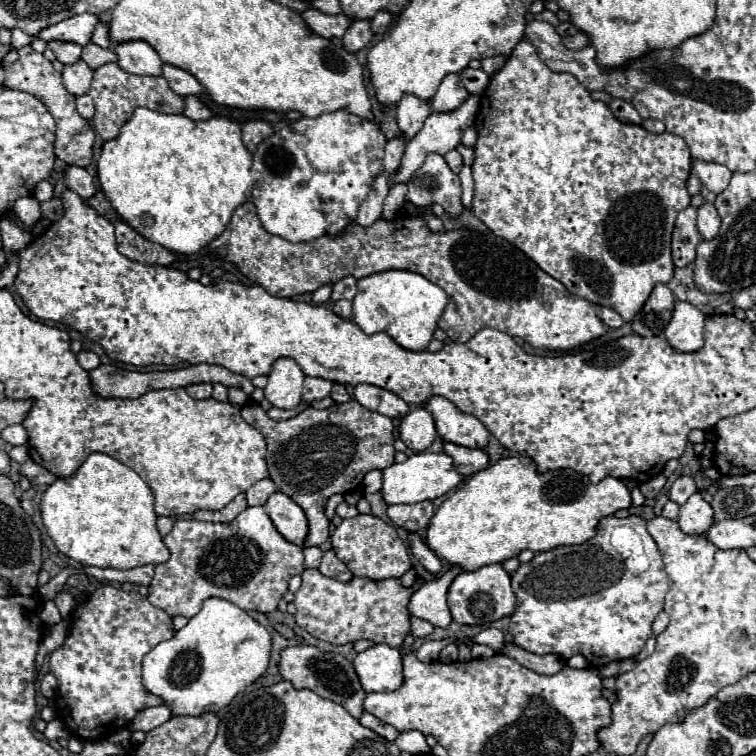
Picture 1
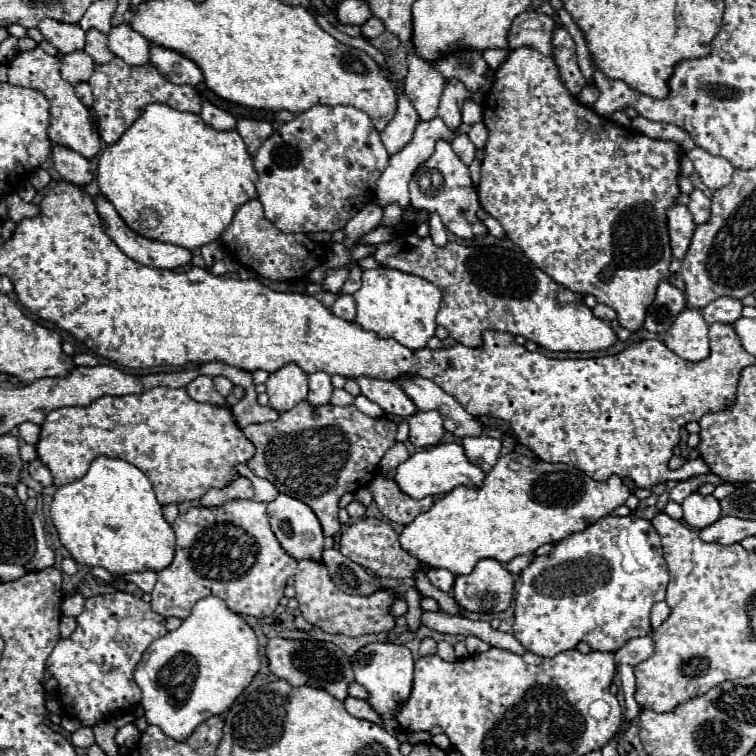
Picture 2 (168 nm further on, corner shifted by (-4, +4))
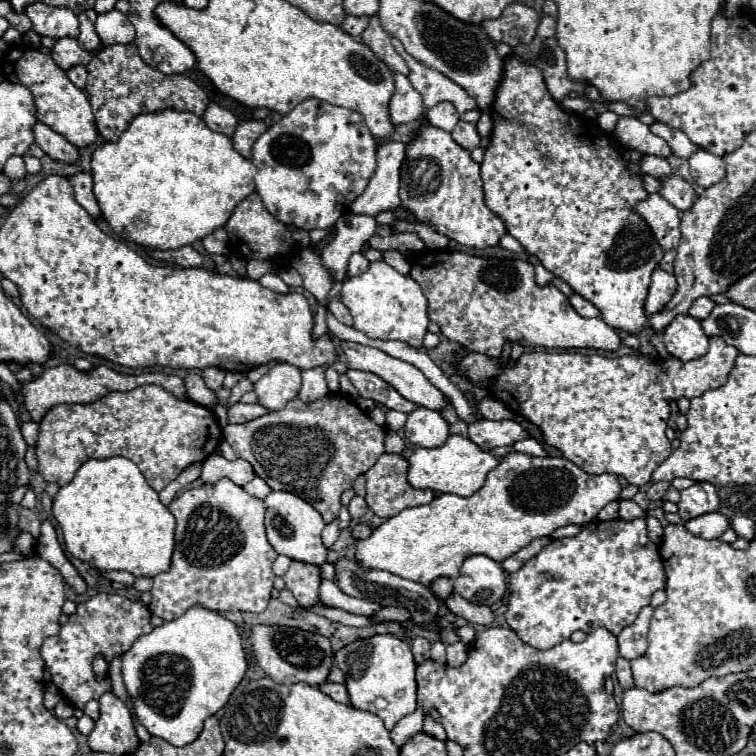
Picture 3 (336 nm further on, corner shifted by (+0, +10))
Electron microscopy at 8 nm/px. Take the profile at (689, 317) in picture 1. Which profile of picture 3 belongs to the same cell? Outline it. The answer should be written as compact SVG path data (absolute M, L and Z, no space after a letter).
M677 314L663 330L663 344L667 352L683 362L701 358L709 348L709 338L701 322L689 314Z

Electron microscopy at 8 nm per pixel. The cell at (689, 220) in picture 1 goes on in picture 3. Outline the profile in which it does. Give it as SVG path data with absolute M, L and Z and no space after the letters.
M651 194L647 200L639 202L635 210L647 220L663 250L673 250L679 246L681 218L679 210L671 202L667 202L661 194Z

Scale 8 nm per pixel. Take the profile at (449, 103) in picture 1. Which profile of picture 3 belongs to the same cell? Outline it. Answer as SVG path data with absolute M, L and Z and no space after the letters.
M441 102L441 104L433 106L431 110L427 110L427 118L433 126L437 126L445 132L451 132L455 128L455 124L459 122L459 114L451 102Z

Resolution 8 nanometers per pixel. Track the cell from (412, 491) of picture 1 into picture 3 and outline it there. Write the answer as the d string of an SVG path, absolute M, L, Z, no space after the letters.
M449 436L447 442L437 448L415 448L407 462L407 482L413 488L429 488L433 492L449 492L459 496L475 494L483 486L487 472L499 464L493 454L479 450L479 446L463 436Z

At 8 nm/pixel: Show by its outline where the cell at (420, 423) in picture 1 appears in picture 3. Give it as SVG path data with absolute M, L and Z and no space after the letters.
M417 408L409 414L405 424L405 438L421 448L437 448L449 436L449 424L445 418L429 408Z

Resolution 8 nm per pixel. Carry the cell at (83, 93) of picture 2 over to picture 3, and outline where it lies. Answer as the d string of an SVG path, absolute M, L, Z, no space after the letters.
M73 66L67 70L67 76L79 90L85 90L85 66Z

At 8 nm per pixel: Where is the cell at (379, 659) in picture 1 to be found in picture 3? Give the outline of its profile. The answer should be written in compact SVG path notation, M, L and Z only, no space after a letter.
M377 634L367 640L357 640L335 654L335 664L345 672L345 686L349 690L351 706L379 716L387 730L417 708L415 660L407 642L391 634Z

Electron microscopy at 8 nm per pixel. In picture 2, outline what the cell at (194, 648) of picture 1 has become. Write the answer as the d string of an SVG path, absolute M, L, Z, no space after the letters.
M209 596L193 606L177 630L167 632L143 652L133 678L143 692L141 706L145 708L147 722L181 742L191 736L201 722L223 714L249 686L257 670L255 632L239 614L231 612L221 598Z

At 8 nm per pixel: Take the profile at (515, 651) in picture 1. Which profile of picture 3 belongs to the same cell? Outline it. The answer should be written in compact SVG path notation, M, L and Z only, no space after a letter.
M387 606L381 612L373 614L373 618L377 622L405 622L407 618L411 618L411 612L407 608L395 608L395 606Z

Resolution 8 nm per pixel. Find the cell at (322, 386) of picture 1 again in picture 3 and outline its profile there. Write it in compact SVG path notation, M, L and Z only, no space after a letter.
M311 368L303 370L303 386L299 390L299 398L303 402L315 402L329 394L325 384L325 368Z

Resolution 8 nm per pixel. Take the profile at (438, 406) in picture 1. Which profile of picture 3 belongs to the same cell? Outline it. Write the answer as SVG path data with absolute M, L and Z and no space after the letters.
M341 342L341 348L345 352L345 358L347 358L347 364L349 368L355 368L355 370L363 370L363 372L373 372L377 374L379 378L383 378L387 384L391 384L403 398L415 402L417 406L425 406L429 410L443 410L447 406L447 398L443 396L443 392L439 388L435 388L427 378L425 374L415 368L413 364L407 364L403 360L397 360L397 358L391 358L389 354L377 350L377 348L369 348L369 346L361 346L361 344L355 344L355 342Z

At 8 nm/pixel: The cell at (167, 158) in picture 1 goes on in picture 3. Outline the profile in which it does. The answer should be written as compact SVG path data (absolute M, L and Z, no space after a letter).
M165 108L165 110L157 110L157 112L149 112L149 114L139 114L129 126L127 130L121 134L119 140L115 142L105 142L103 146L99 146L93 152L93 160L91 160L91 176L93 176L93 194L97 196L97 202L101 206L103 218L109 222L109 226L125 240L135 242L139 246L145 248L159 248L159 250L167 250L167 248L181 248L187 244L193 244L201 238L205 238L207 234L211 234L213 230L225 226L225 222L229 220L233 208L247 198L251 192L255 192L255 184L253 184L253 176L257 174L257 168L253 166L253 162L249 162L247 158L243 158L235 148L229 136L213 132L207 128L207 124L203 122L203 118L199 118L193 112L181 112L181 110L173 110L173 108Z

